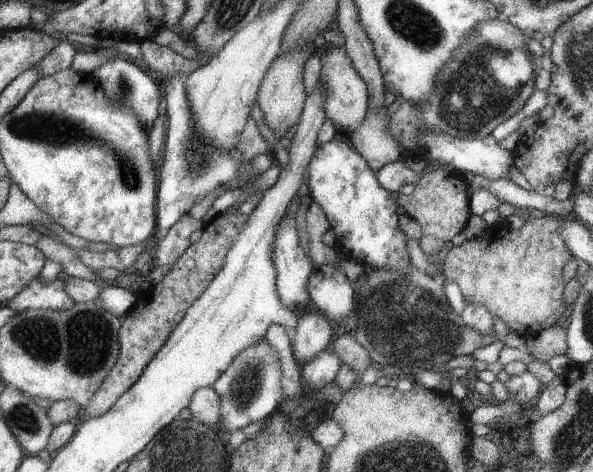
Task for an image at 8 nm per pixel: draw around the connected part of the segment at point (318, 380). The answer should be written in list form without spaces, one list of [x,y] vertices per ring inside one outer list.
[[[330,347],[322,350],[314,359],[301,366],[300,377],[315,391],[334,380],[341,361]]]

